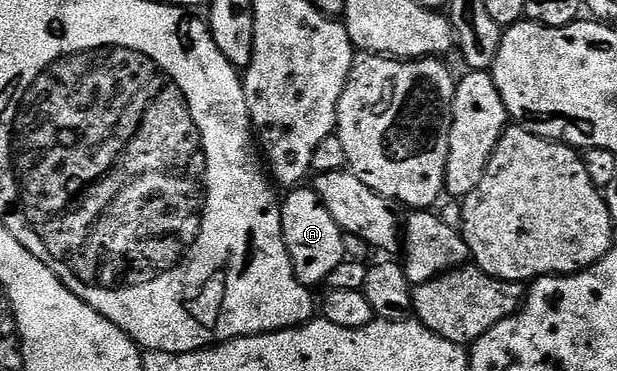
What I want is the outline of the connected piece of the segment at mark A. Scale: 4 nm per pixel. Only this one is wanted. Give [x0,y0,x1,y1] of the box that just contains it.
[281,188,345,288]

